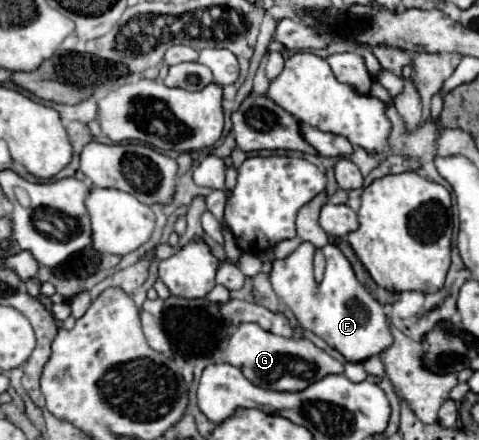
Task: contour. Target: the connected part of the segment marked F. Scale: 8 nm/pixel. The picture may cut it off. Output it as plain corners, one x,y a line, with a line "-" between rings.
302,243
288,259
274,261
270,275
276,295
288,305
306,331
322,337
332,349
340,351
346,361
358,363
386,351
392,345
392,333
388,329
384,307
358,283
350,261
330,243
324,247
326,273
322,285
318,285
312,265
314,253
316,247
312,243

